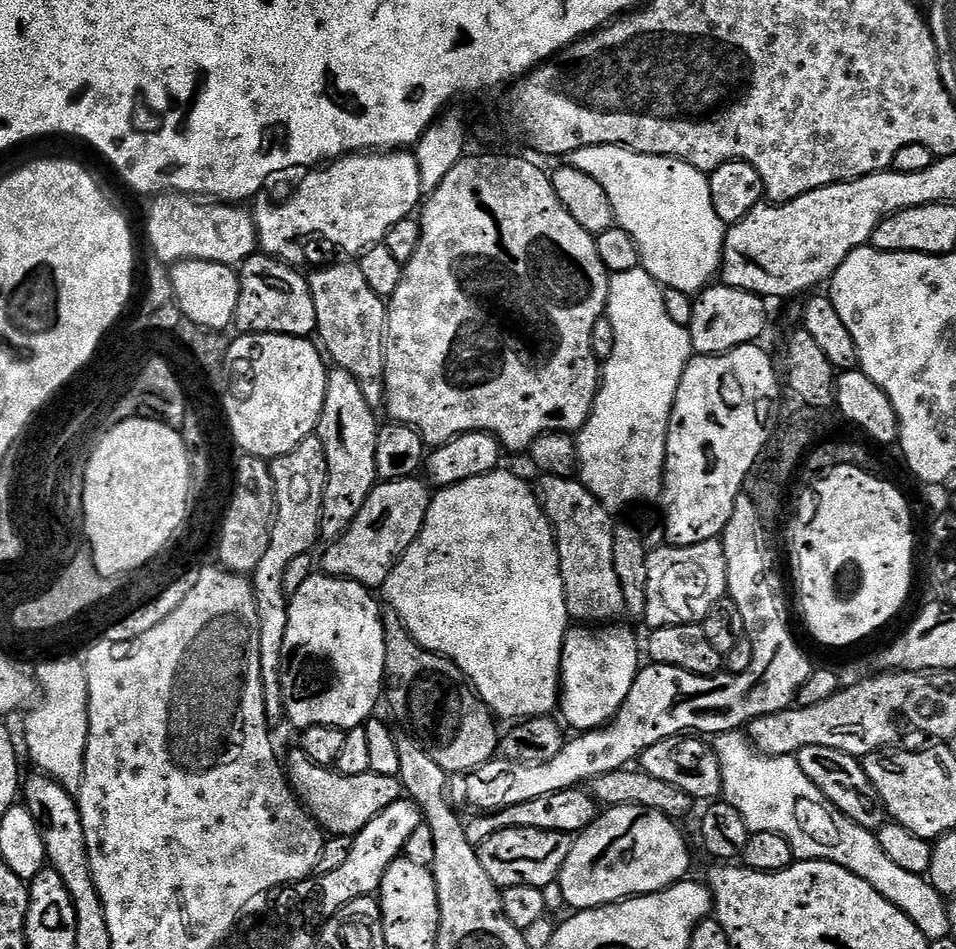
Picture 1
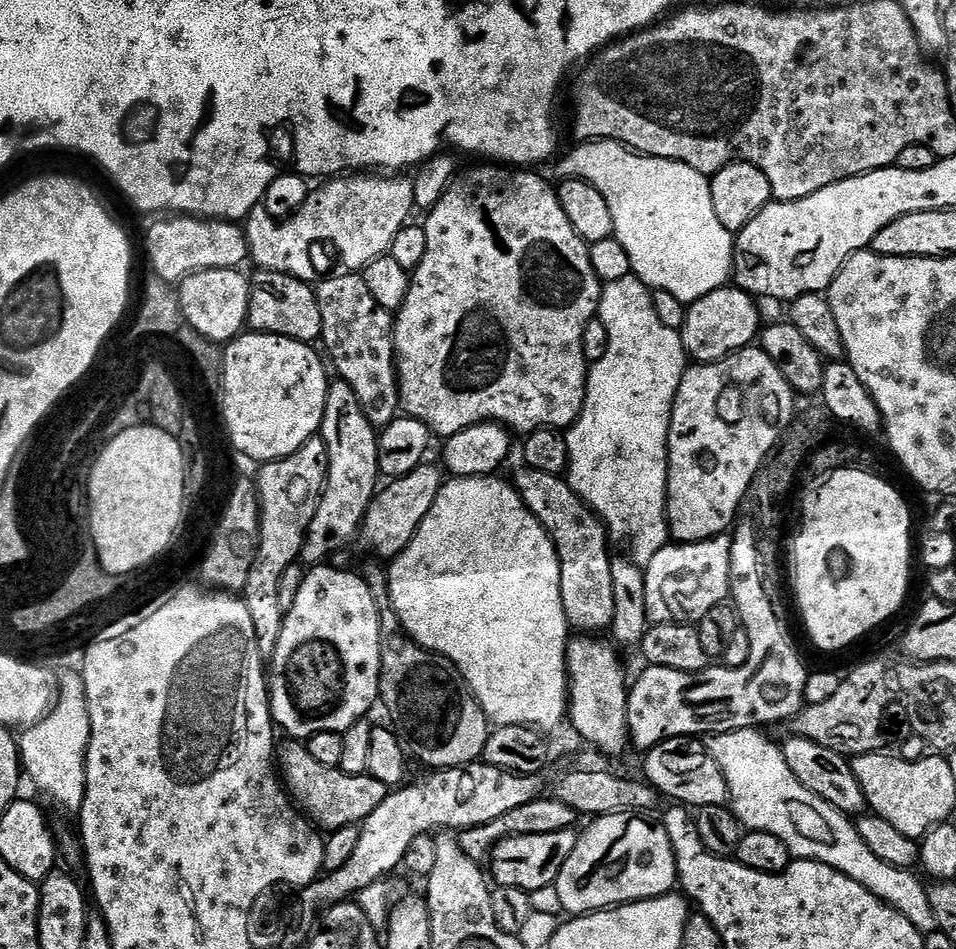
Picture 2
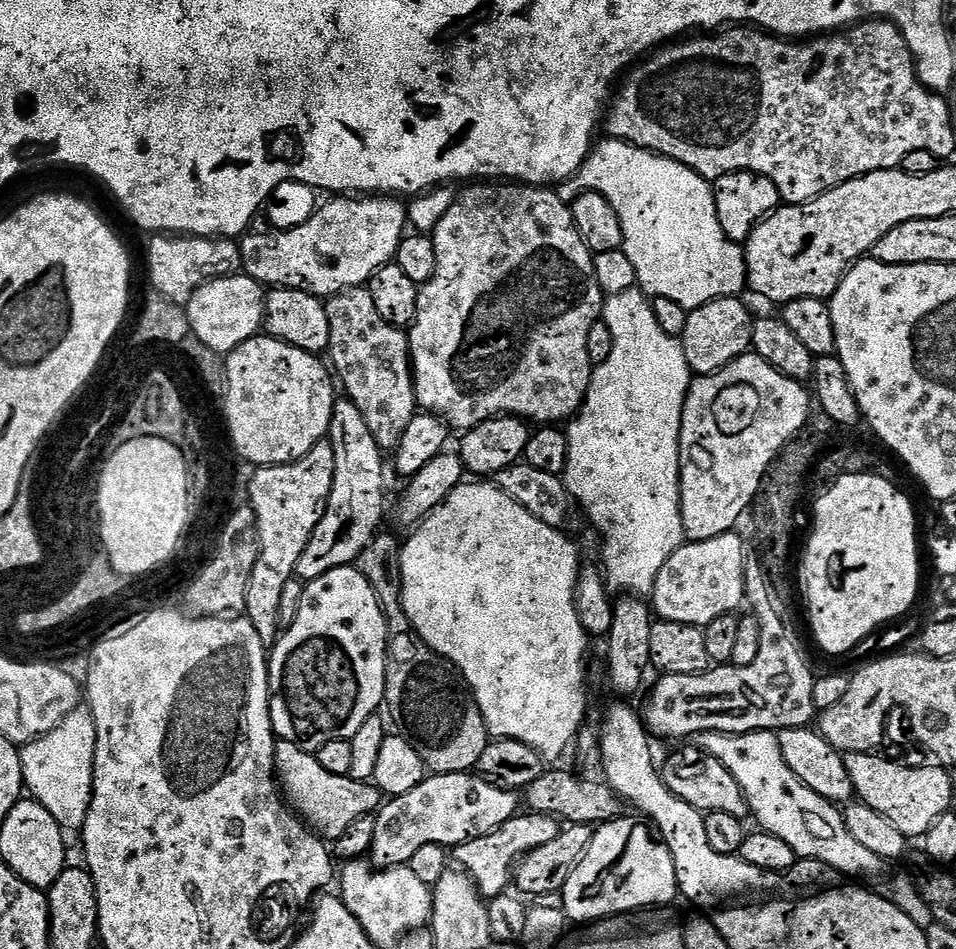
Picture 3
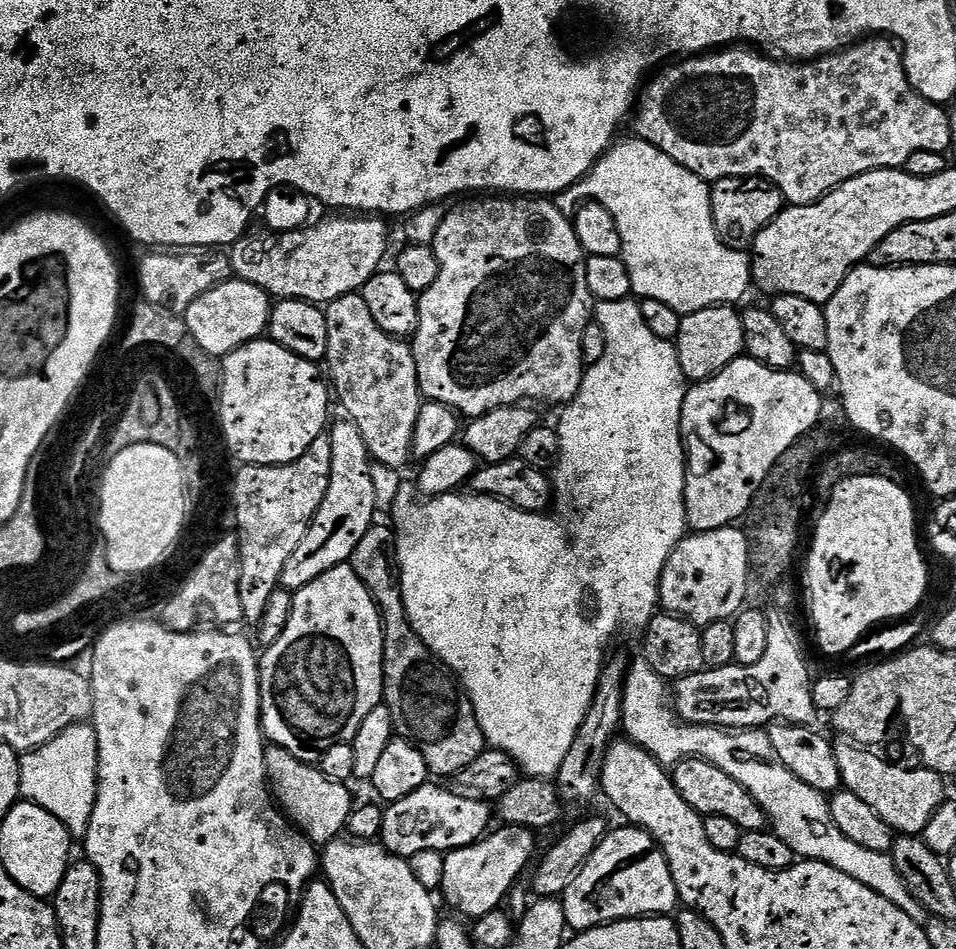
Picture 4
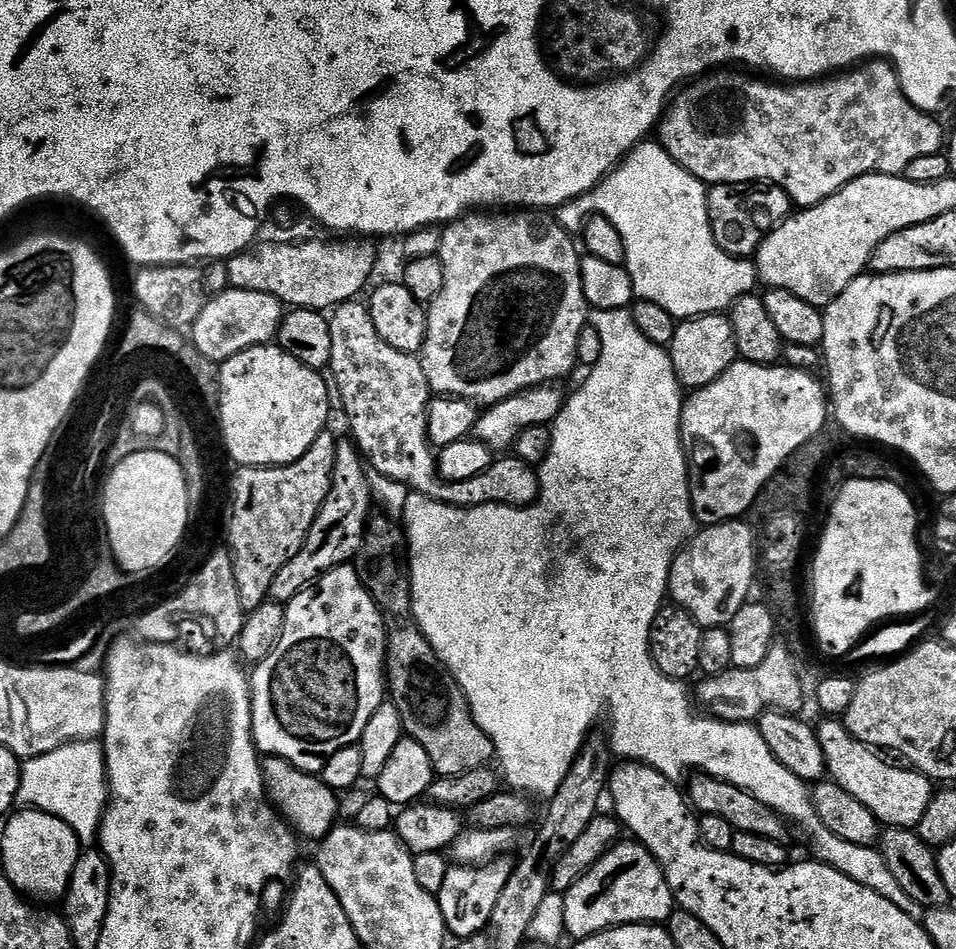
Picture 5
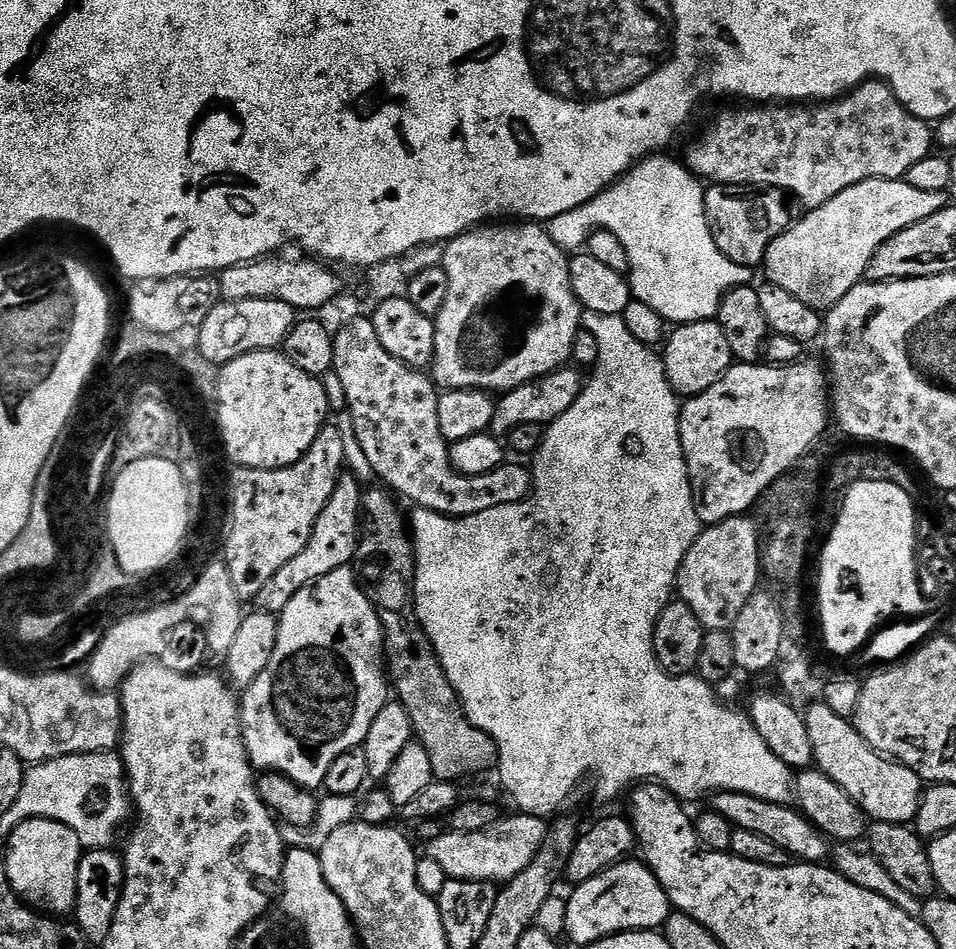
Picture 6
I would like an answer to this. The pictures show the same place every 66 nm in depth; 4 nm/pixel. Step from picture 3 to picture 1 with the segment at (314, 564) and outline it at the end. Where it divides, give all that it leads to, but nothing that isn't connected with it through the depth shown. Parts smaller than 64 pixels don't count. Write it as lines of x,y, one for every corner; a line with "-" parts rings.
333,367
326,382
326,402
322,406
318,435
328,459
328,481
322,498
320,535
325,541
337,540
358,518
358,510
378,483
374,466
374,446
378,431
377,413
366,402
358,382
346,370

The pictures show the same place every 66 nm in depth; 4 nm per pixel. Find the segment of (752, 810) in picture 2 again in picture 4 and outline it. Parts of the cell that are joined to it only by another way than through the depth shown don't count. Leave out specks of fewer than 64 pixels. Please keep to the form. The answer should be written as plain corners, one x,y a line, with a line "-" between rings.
633,663
628,669
628,682
624,685
622,728
627,739
645,748
658,763
665,766
675,766
687,757
697,756
700,760
709,760
718,766
718,770
726,770
734,782
754,794
754,802
758,802
758,806
762,806
768,815
771,831
782,838
782,842
786,842
797,857
821,860
823,864
834,866
834,870
842,870
842,874
850,874
854,882
862,882
862,886
882,894
886,902
894,902
894,906
898,906
898,910
906,913
915,924
923,926
928,923
930,917
927,910
922,902
918,902
918,898
914,898
914,894
910,894
910,890
906,890
906,882
902,882
902,874
898,874
891,855
866,850
866,846
850,842
850,838
846,838
846,834
834,826
829,797
806,786
802,778
780,764
774,754
774,746
770,746
767,731
725,730
683,723
669,704
670,688
666,681
649,664

